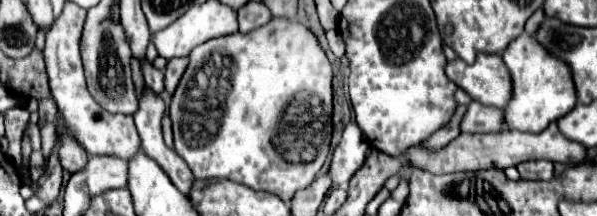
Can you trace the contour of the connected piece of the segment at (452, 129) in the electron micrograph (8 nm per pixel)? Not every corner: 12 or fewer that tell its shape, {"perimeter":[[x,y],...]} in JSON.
{"perimeter":[[463,106],[435,136],[425,140],[427,148],[443,148],[461,134],[461,120],[467,112]]}

